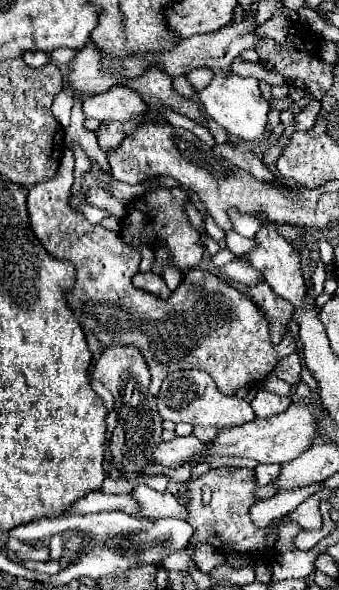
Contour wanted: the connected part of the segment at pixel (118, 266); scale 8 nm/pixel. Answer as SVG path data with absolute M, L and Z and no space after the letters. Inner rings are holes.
M67 150L61 158L61 174L59 178L45 180L29 190L27 196L27 206L29 206L29 218L35 230L35 236L43 242L43 246L61 260L71 260L77 266L77 280L75 286L69 290L69 306L77 314L81 326L85 330L93 330L97 340L103 346L113 346L113 344L133 344L139 346L141 354L147 358L149 370L151 370L151 384L149 392L151 396L159 394L161 382L167 378L167 374L183 368L199 368L205 370L217 384L217 388L233 396L239 388L245 388L251 384L259 384L261 380L267 378L267 374L275 368L275 364L283 358L289 356L291 352L297 350L297 340L291 338L289 334L281 340L281 344L271 344L269 340L269 322L263 318L263 312L247 298L243 292L227 284L225 280L209 274L207 270L193 268L183 276L183 282L179 288L167 298L161 300L151 292L139 290L133 286L131 278L139 272L139 262L141 256L139 252L125 244L123 238L113 232L103 228L101 224L91 224L85 220L85 216L69 206L69 190L73 184L73 154ZM213 302L213 316L207 310L207 304Z

